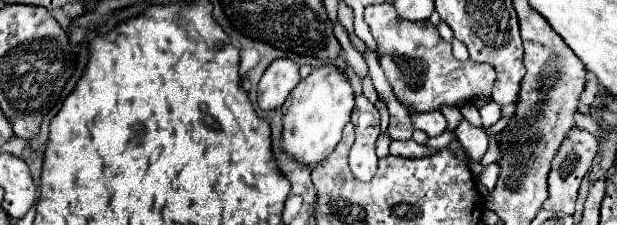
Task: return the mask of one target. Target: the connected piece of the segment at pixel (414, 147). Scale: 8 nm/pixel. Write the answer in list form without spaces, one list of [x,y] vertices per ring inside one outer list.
[[[413,139],[409,141],[395,141],[393,140],[389,147],[390,154],[395,156],[402,156],[407,158],[421,158],[439,153],[441,149],[433,149],[416,143]]]

